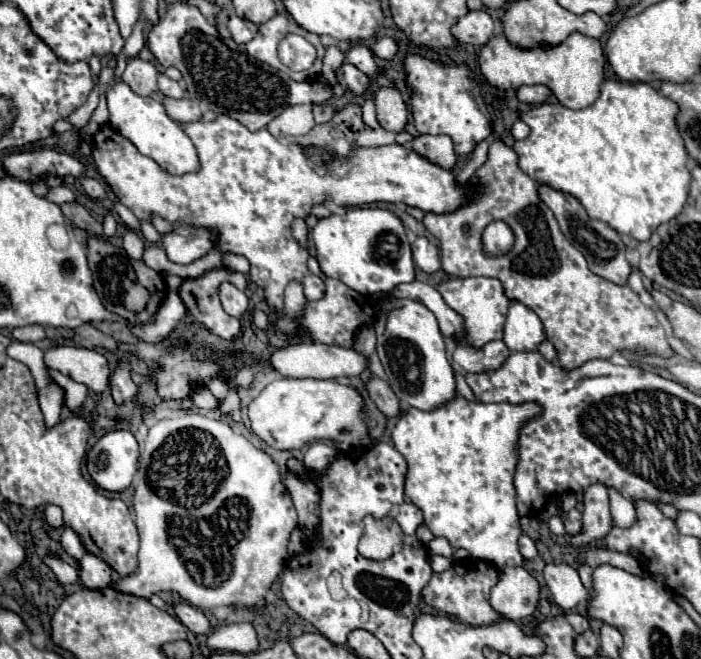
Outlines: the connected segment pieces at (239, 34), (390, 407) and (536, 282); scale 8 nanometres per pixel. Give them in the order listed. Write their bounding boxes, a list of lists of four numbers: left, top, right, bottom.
[[228,19,258,43],[366,377,400,417],[424,137,674,371]]

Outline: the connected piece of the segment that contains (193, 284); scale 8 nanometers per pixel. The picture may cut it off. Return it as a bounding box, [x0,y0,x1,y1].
[180,269,246,339]

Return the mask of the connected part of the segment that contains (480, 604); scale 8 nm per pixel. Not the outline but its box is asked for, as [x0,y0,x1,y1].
[422,559,500,627]

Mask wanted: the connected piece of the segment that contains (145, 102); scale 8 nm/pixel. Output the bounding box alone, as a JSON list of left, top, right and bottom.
[106,81,200,175]

